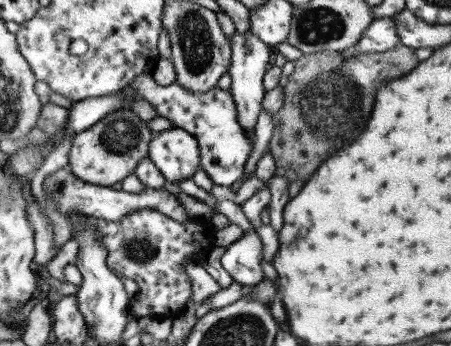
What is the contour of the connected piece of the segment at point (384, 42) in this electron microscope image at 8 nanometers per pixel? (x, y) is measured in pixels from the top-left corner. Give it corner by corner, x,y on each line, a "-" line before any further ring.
372,17
365,31
361,32
359,40
355,44
350,43
341,52
347,58
357,53
385,51
397,43
400,43
399,37
392,19

